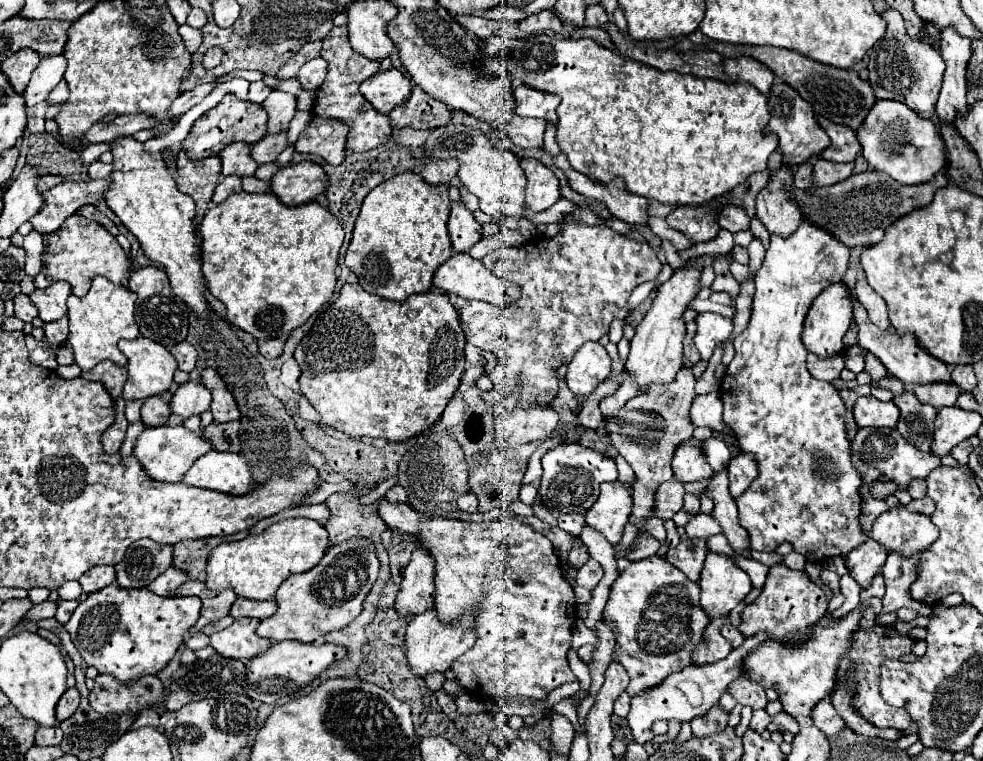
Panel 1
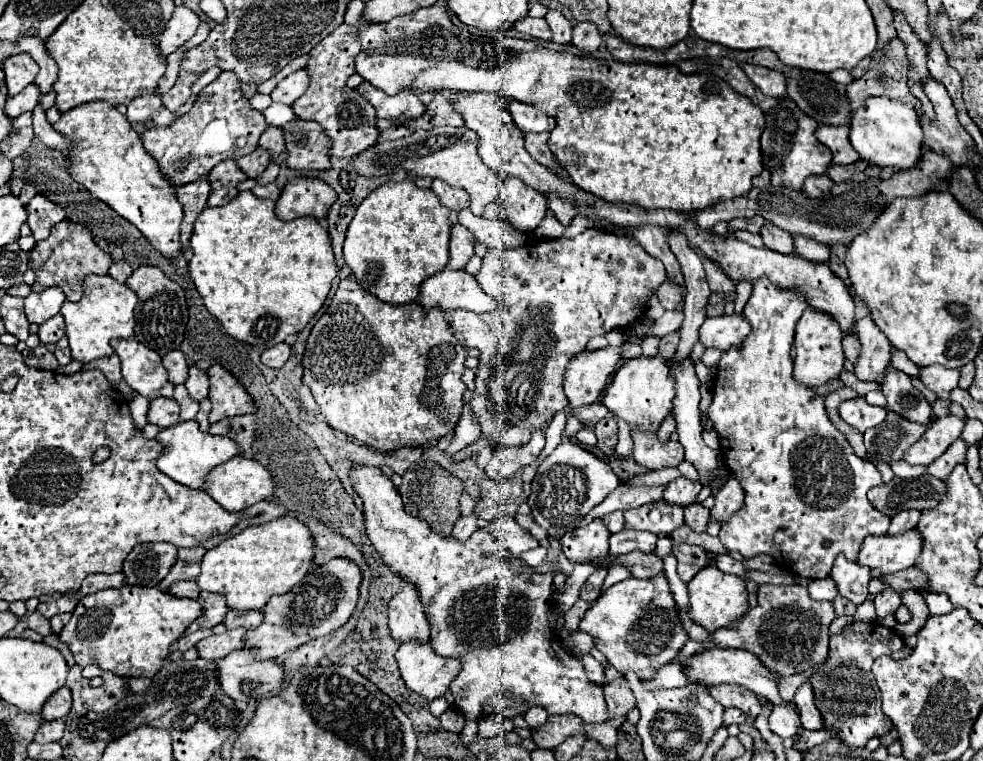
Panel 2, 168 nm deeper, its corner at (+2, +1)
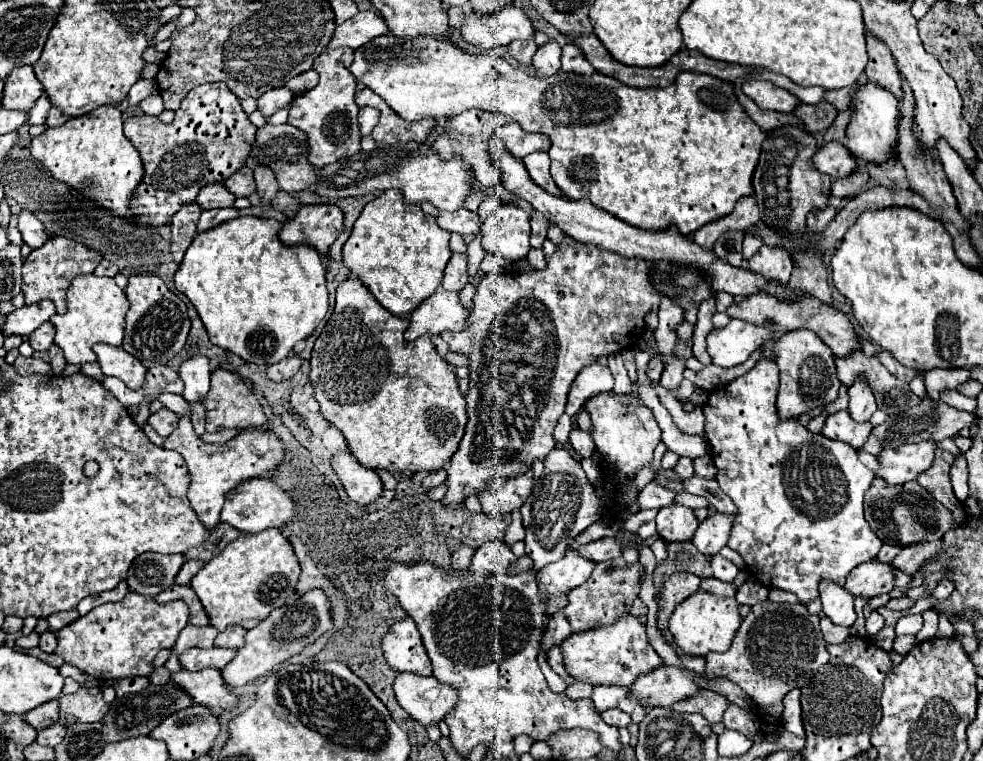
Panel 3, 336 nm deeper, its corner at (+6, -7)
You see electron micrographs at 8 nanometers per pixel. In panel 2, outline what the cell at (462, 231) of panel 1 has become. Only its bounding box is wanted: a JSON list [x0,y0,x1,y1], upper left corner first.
[448,224,476,270]

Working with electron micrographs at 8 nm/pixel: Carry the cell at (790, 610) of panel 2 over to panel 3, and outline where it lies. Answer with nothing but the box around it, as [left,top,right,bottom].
[706,600,828,724]

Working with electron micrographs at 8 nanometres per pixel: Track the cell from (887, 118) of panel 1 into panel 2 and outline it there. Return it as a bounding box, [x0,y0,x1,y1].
[850,96,922,168]

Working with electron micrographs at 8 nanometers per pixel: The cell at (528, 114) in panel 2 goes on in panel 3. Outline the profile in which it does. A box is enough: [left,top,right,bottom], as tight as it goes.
[496,122,550,158]

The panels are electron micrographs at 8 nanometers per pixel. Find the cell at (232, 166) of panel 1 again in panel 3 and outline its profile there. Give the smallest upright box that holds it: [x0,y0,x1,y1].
[196,182,236,210]

